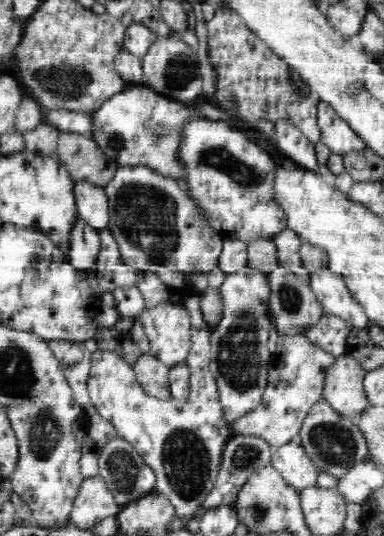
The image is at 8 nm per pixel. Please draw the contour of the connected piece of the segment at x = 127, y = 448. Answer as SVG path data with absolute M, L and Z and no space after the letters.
M118 438L116 441L106 445L99 455L98 466L99 474L106 480L115 503L120 507L124 507L156 492L156 472L145 462L142 454L134 447L134 444L125 439Z

